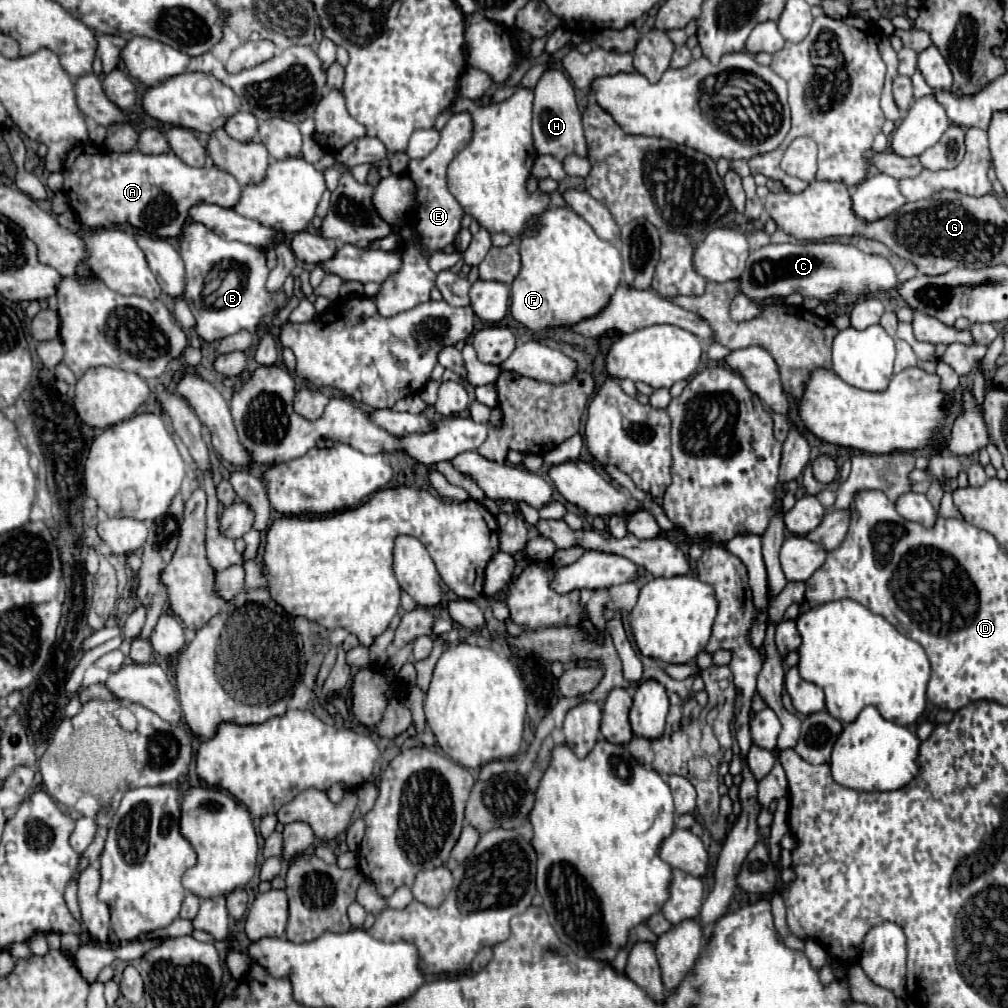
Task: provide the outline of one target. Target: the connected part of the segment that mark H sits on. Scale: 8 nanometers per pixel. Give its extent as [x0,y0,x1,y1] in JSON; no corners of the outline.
[533,68,587,160]

